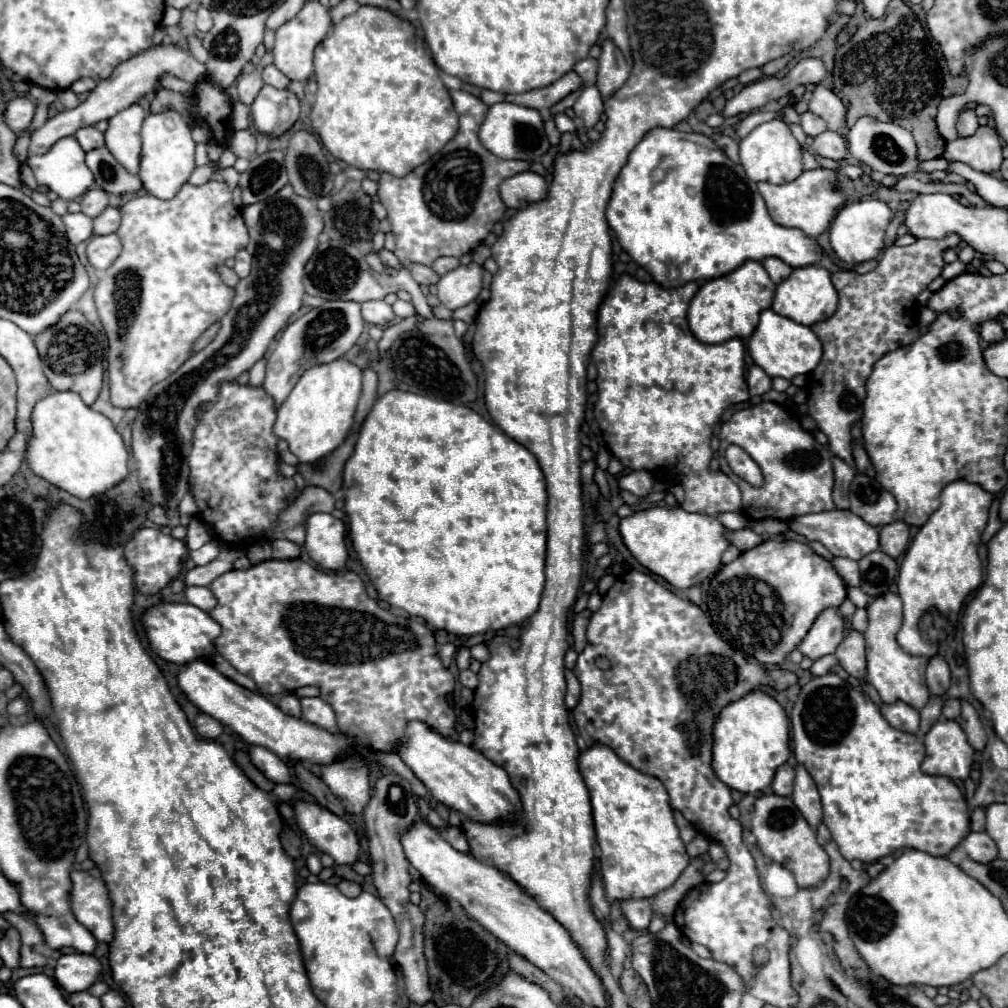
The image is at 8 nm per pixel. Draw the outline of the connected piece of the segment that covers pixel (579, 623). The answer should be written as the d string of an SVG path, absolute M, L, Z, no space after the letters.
M586 608L572 622L572 636L574 636L576 652L582 652L584 646L586 646L586 626L588 626L588 620L590 620L590 610Z

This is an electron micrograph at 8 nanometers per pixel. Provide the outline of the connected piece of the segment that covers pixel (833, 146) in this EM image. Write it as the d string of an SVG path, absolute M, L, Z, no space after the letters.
M822 132L820 136L814 138L812 148L826 158L832 160L842 160L846 158L846 142L838 132Z

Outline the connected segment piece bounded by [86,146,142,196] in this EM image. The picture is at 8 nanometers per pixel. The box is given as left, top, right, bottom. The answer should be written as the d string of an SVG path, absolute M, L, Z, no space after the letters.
M106 146L88 150L86 166L92 170L96 184L108 194L124 196L136 192L142 186L138 176L128 176L128 172L124 172L124 168L114 160L114 156Z

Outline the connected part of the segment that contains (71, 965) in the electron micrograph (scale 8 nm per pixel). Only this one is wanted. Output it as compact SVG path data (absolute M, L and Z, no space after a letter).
M68 954L58 958L54 978L66 994L88 990L100 972L100 962L90 954Z

